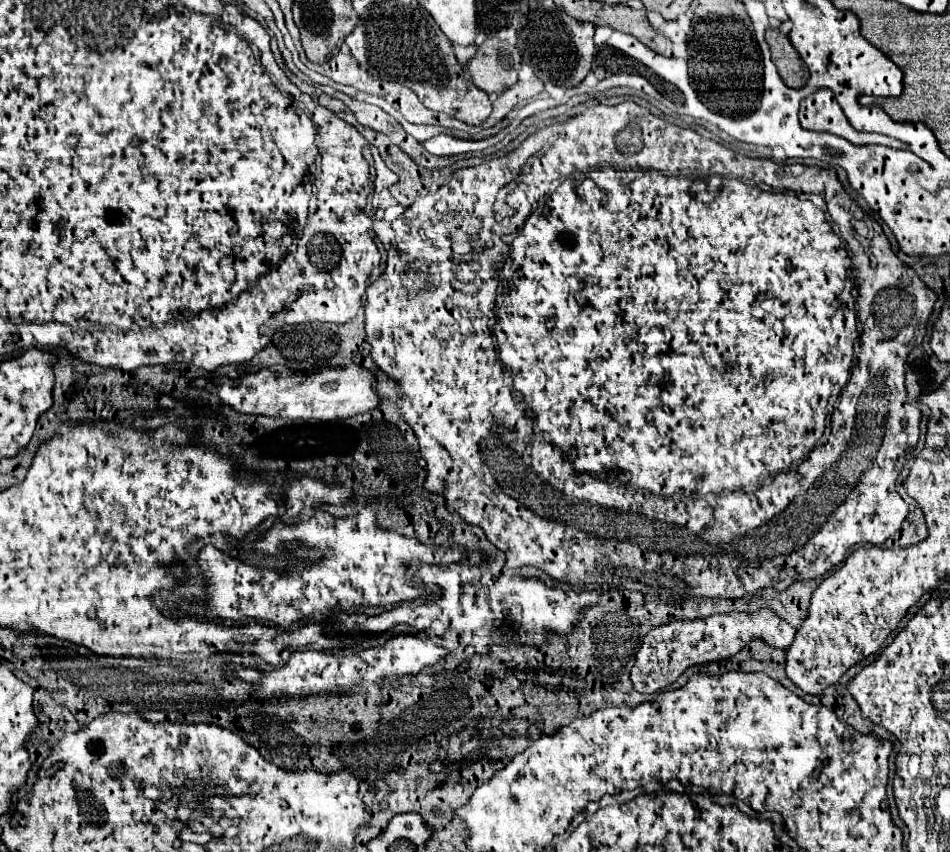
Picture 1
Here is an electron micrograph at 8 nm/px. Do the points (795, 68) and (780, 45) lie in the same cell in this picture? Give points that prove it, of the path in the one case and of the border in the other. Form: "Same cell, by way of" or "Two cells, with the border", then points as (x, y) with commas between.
Same cell, by way of (784, 58)

